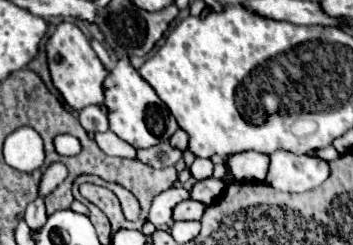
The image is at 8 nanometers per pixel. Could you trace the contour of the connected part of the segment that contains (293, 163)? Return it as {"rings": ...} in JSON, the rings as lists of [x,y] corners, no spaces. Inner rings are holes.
{"rings":[[[276,151],[270,157],[270,171],[266,183],[280,191],[302,193],[320,187],[330,175],[330,167],[324,159],[312,155],[290,155],[288,151]]]}

